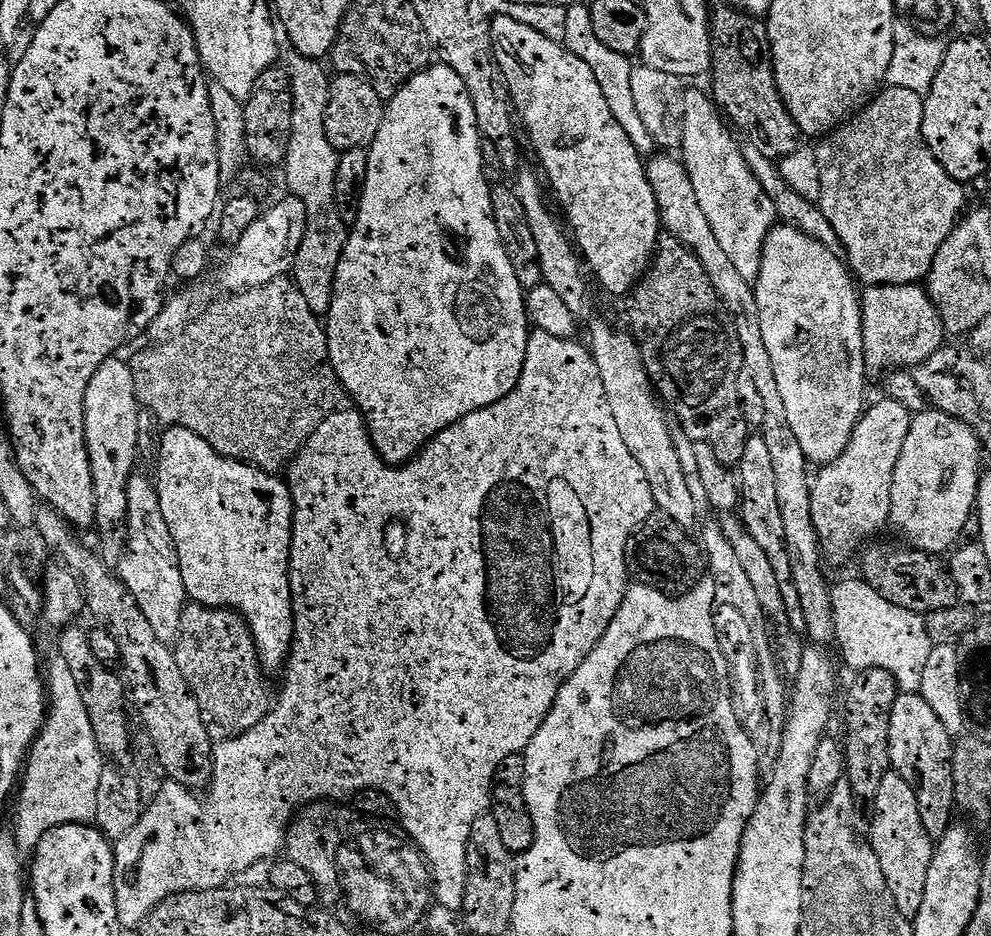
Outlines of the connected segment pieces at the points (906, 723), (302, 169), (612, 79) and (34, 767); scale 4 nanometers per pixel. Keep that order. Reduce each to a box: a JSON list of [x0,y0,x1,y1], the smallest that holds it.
[[890,692,954,821],[273,19,348,314],[562,2,654,153],[14,654,106,854]]

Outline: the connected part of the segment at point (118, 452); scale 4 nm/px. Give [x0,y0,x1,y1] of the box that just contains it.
[84,358,142,504]

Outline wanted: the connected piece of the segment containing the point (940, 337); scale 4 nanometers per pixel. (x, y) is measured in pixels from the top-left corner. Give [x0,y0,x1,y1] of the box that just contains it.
[858,283,946,370]

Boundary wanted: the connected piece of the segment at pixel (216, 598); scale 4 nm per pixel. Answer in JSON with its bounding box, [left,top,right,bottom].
[154,428,294,666]

